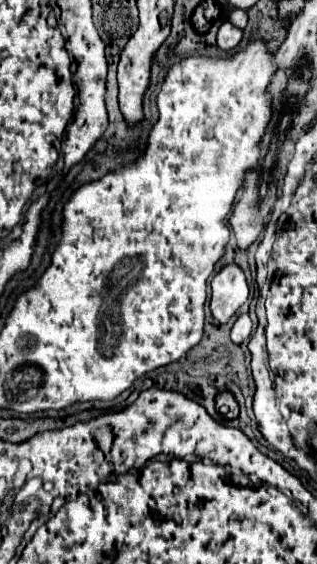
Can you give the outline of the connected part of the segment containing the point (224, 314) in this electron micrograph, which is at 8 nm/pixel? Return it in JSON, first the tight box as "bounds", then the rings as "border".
{"bounds":[211,265,249,323],"border":[[[225,265],[211,281],[211,315],[219,323],[227,323],[247,301],[249,287],[237,265]]]}

